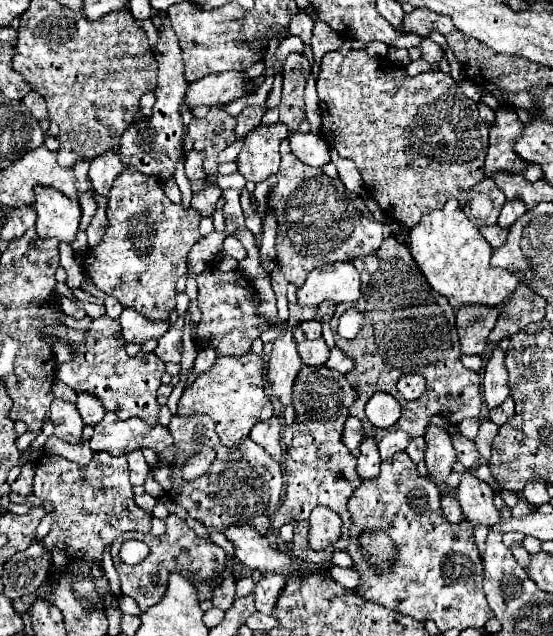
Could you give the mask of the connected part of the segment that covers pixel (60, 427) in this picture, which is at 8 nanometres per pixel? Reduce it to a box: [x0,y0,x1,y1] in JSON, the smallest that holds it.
[51,400,83,442]

